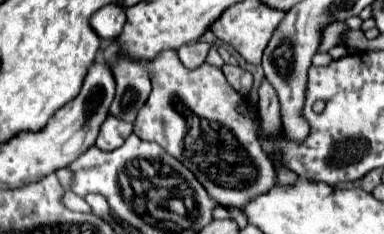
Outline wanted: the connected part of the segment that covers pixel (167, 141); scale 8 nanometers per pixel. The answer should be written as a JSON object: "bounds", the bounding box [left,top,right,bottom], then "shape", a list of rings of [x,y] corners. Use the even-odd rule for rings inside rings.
{"bounds":[134,50,276,206],"shape":[[[176,50],[160,52],[146,66],[152,92],[136,118],[134,134],[148,142],[158,142],[168,154],[188,166],[222,206],[244,206],[250,198],[268,192],[276,170],[256,138],[256,122],[236,110],[240,94],[228,86],[222,70],[208,62],[188,70]]]}

